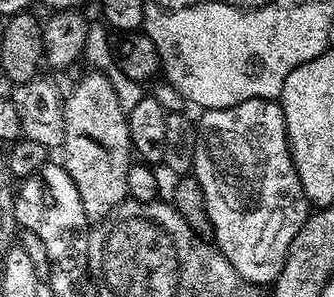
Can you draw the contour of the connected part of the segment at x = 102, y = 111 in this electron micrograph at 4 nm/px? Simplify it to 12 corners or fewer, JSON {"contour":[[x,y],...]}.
{"contour":[[105,74],[67,94],[63,165],[86,219],[126,201],[134,157]]}

